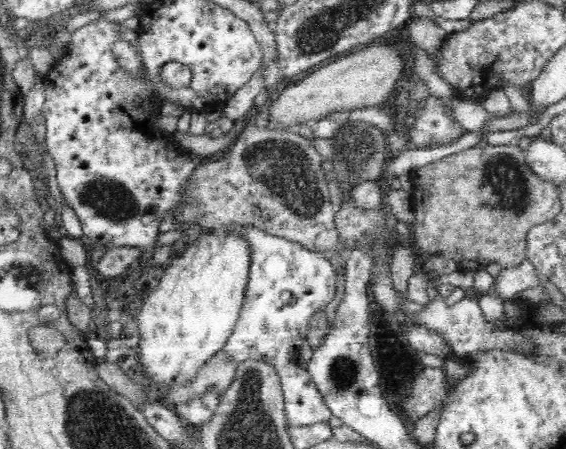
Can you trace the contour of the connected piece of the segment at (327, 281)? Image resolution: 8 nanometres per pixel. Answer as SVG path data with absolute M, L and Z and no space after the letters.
M229 223L221 229L224 235L233 234L247 242L251 251L251 267L248 279L247 303L242 306L238 322L227 343L210 359L198 373L194 382L177 386L159 395L163 403L174 409L181 401L189 401L209 387L225 393L231 385L237 365L247 359L266 359L278 371L282 385L284 412L288 423L310 426L328 423L331 410L323 401L306 369L298 364L301 345L309 331L309 317L317 309L326 308L337 293L337 274L331 262L319 253L305 249L301 244L267 233L254 225Z

